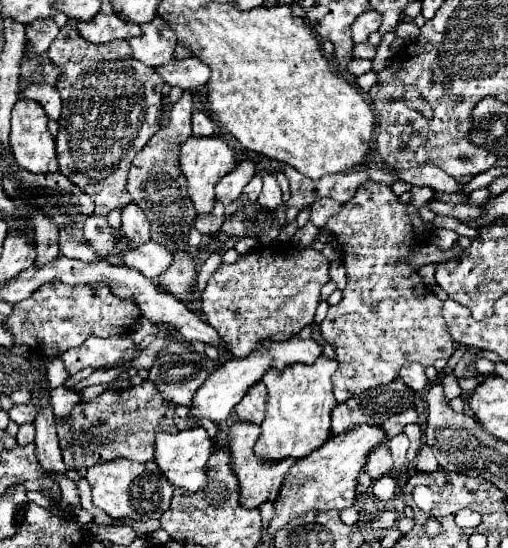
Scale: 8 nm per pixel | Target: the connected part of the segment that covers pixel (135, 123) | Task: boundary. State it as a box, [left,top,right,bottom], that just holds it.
[48,21,162,217]

